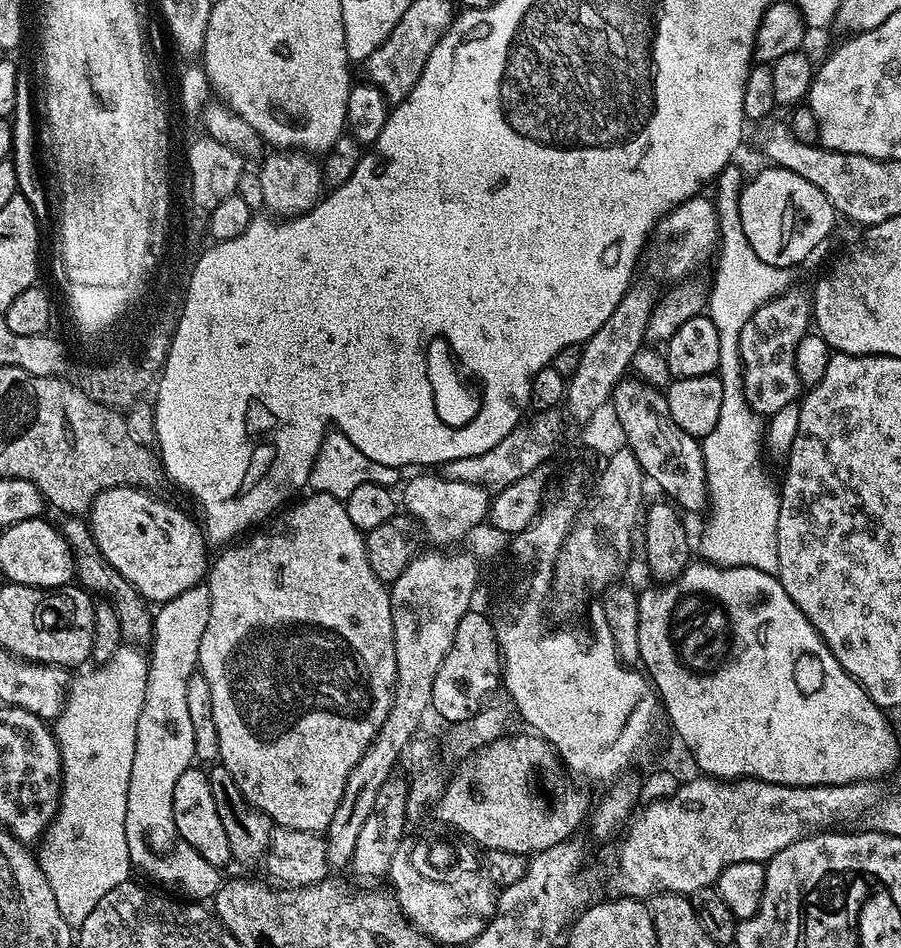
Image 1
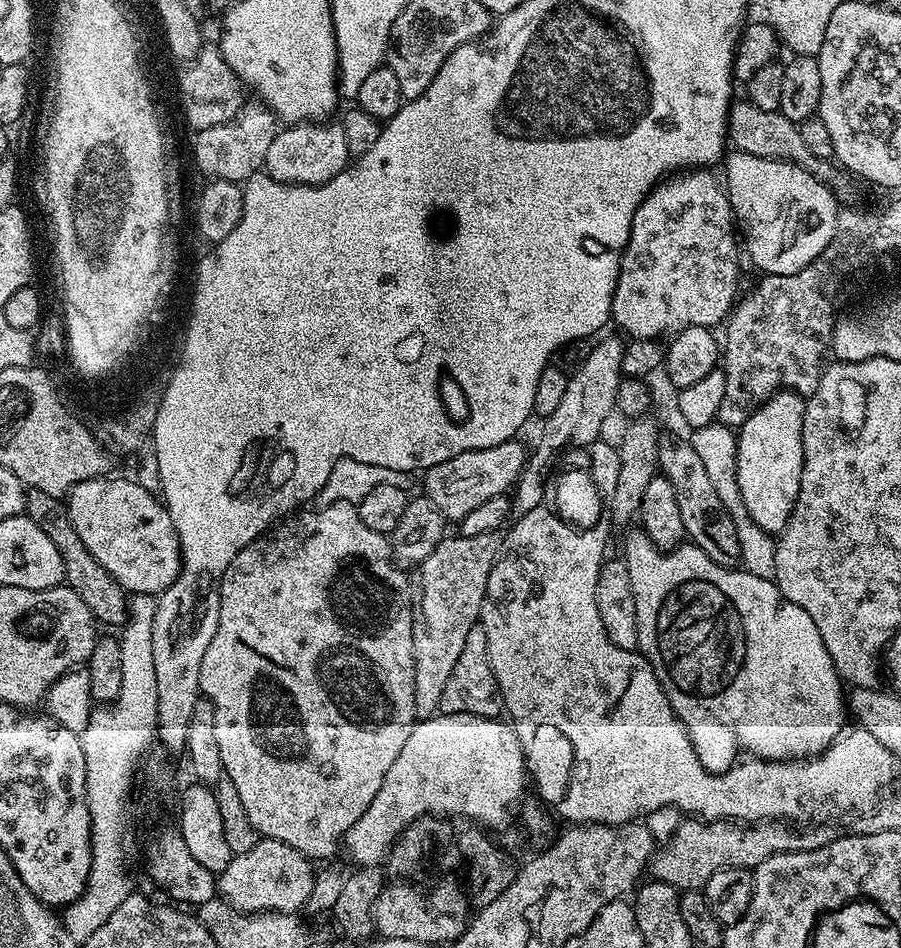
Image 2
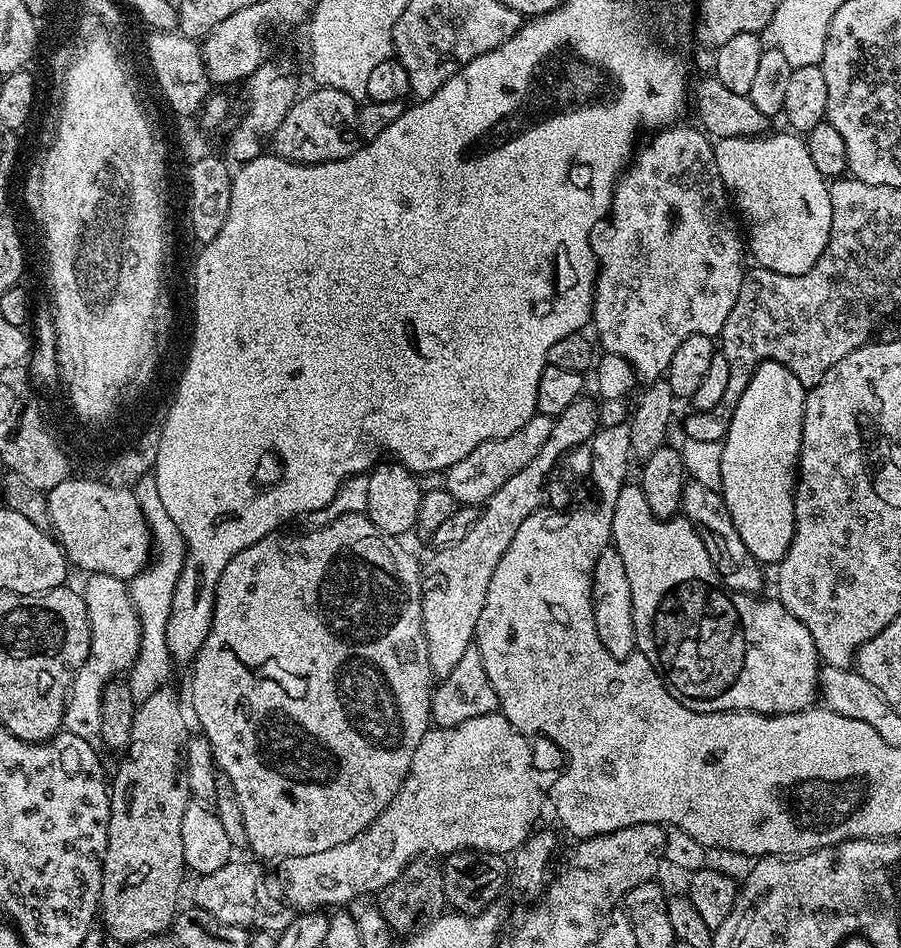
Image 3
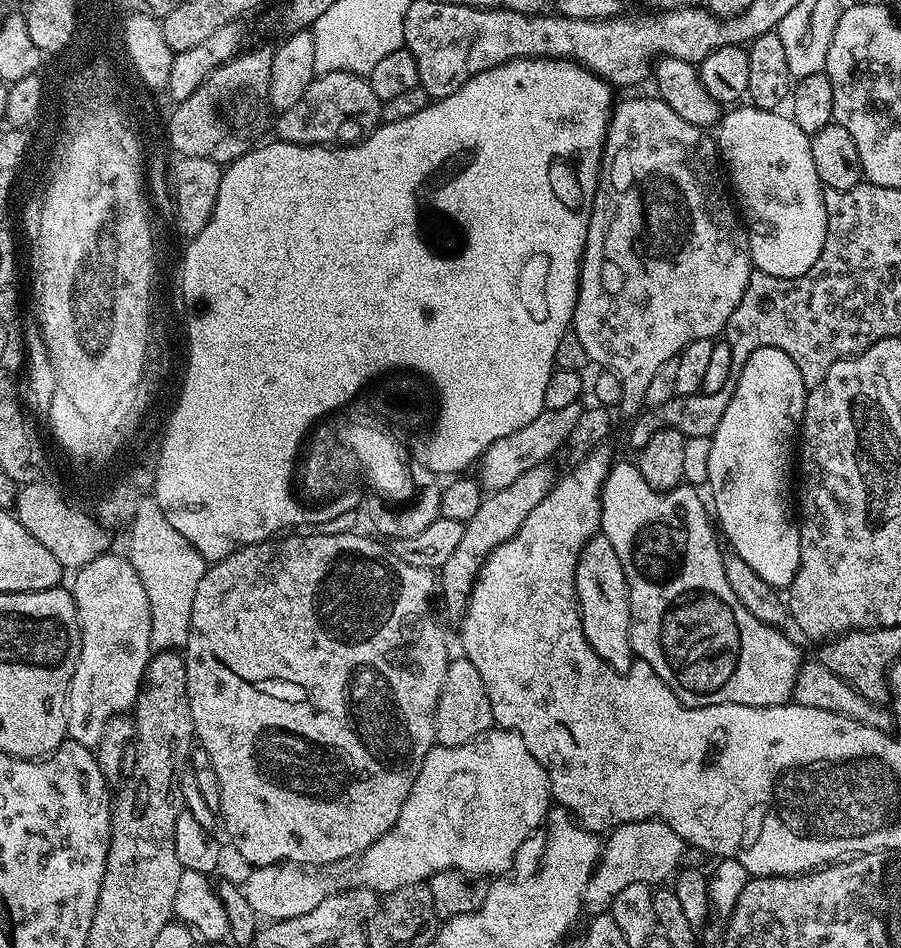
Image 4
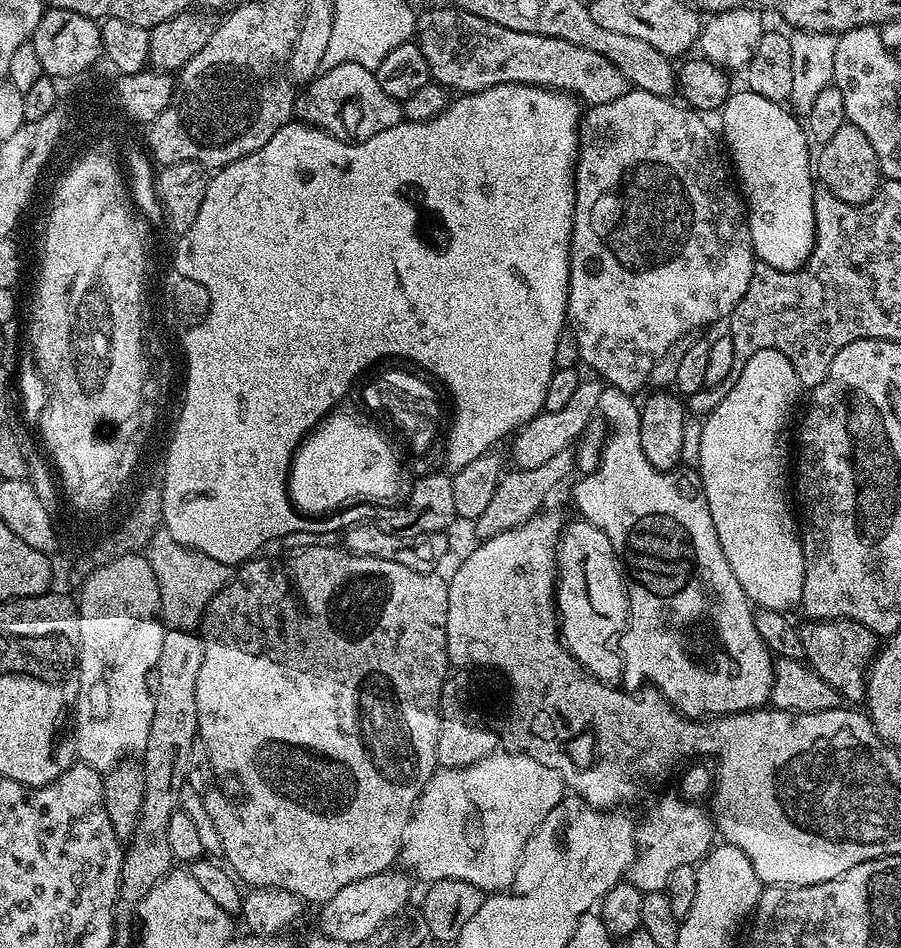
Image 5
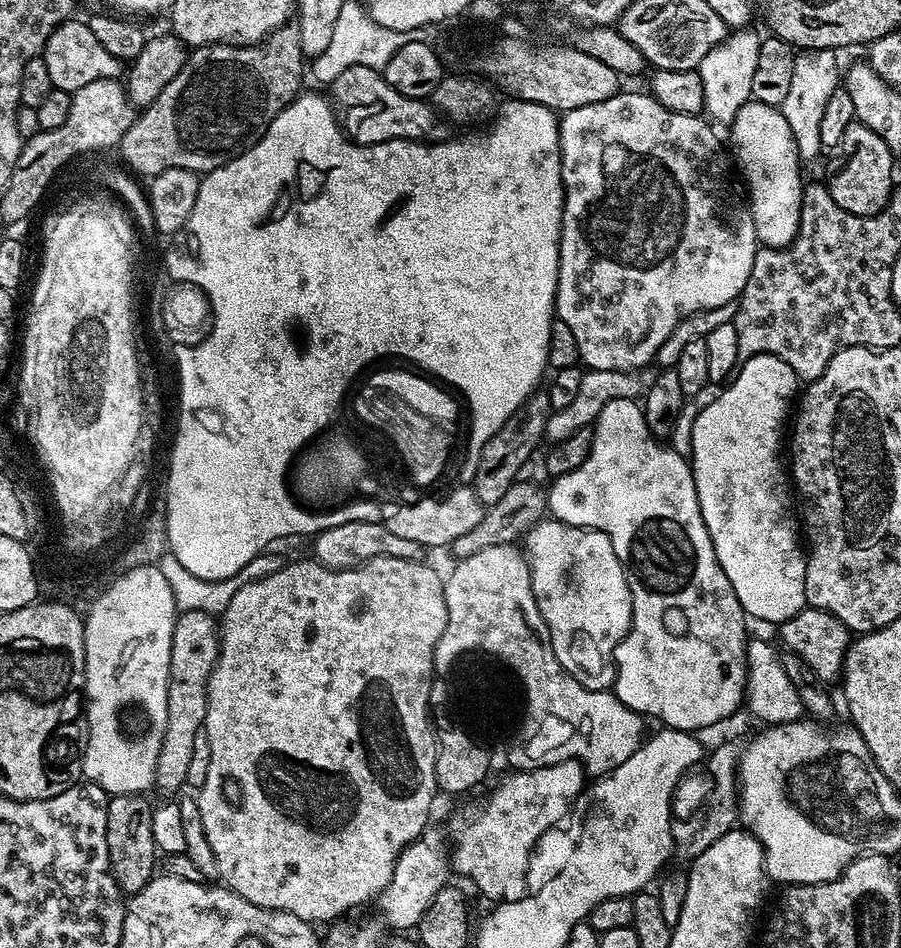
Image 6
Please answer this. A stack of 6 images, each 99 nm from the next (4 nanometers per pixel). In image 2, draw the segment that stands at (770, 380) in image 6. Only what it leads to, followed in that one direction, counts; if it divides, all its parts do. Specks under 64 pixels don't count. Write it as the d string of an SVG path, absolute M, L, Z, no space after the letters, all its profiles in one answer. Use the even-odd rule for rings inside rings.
M781 390L746 418L736 437L736 477L748 516L769 534L784 531L802 482L802 418L805 397Z

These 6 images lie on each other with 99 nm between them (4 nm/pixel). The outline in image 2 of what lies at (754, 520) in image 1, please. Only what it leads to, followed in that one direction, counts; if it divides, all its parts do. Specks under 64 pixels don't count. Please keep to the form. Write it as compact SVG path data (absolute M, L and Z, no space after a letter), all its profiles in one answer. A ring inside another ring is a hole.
M722 423L708 424L705 428L695 429L690 437L691 446L702 463L706 466L707 477L711 479L711 485L718 490L726 510L737 524L738 546L740 547L740 561L743 571L750 574L758 574L758 578L772 580L776 574L776 540L769 533L764 532L749 518L744 508L744 503L738 490L738 478L736 477L736 437L733 429L727 428Z

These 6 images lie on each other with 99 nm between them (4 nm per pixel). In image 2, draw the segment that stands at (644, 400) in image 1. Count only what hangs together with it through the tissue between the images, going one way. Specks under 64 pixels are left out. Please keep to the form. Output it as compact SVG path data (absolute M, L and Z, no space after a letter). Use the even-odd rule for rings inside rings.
M663 441L659 448L658 468L674 486L685 535L712 561L724 567L735 567L740 561L736 521L726 510L718 490L711 485L706 466L691 443Z

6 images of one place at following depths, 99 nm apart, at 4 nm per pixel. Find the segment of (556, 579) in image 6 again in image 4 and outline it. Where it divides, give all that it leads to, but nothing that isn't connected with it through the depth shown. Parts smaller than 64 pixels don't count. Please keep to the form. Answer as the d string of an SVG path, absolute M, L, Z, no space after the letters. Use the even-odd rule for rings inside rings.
M602 534L592 537L592 540L580 552L576 567L576 605L580 608L582 630L586 634L586 642L615 672L626 673L633 662L632 647L630 646L630 598L626 574L622 570L622 562L618 562L618 553L610 546L610 538Z

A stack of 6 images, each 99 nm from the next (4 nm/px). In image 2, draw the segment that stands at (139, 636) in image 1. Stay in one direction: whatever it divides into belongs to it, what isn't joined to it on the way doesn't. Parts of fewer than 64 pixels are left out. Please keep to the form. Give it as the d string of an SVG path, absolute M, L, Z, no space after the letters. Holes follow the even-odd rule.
M28 488L25 493L24 512L57 547L62 557L65 583L74 590L74 594L78 594L78 598L82 598L82 602L86 602L92 617L101 625L123 625L128 619L129 593L124 591L124 587L83 545L82 538L78 537L78 532L70 522L67 505L59 497L46 491Z

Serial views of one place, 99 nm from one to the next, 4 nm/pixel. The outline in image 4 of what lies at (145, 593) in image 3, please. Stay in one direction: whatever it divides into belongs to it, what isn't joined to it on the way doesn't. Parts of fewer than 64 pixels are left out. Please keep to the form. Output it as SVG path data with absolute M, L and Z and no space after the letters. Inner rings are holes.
M148 494L138 505L141 508L130 519L132 533L128 536L126 556L138 578L142 578L142 586L146 586L146 596L150 598L152 646L156 650L180 650L188 643L194 590L198 590L198 582L202 582L206 561L189 540L182 538L182 534L170 526L155 495Z

